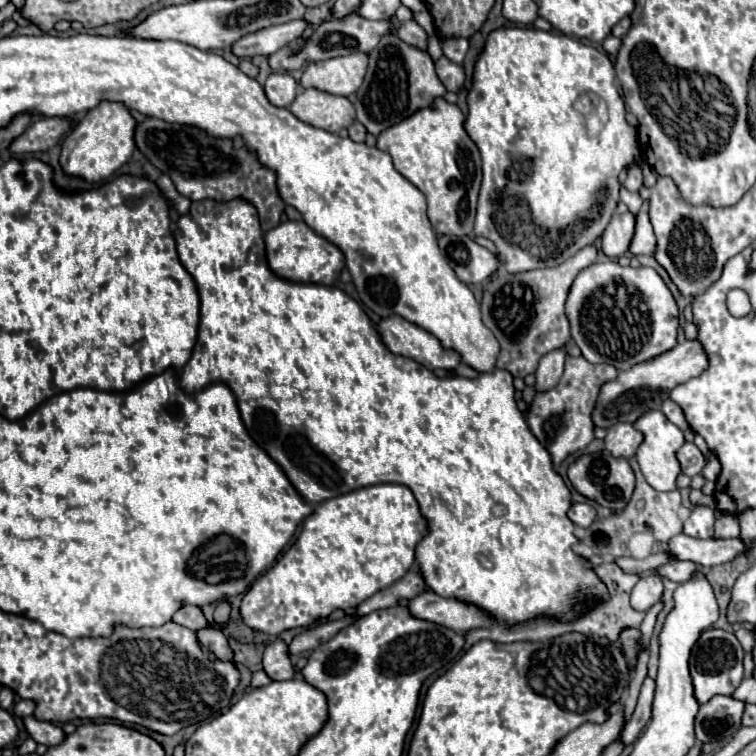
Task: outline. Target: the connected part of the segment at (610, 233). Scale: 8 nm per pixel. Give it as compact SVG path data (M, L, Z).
M623 213L623 215L613 215L609 225L605 227L601 235L601 249L607 257L619 257L629 251L629 243L635 233L635 215L633 213Z

